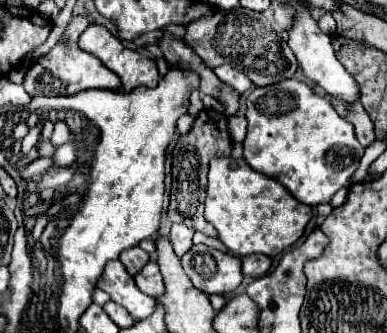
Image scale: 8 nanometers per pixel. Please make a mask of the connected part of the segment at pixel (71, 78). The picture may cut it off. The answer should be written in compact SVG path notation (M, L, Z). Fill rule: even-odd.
M74 16L72 22L66 28L66 34L64 34L64 38L68 40L68 44L56 44L54 50L44 60L40 60L38 64L30 66L30 70L26 72L26 80L24 80L24 88L28 90L30 96L44 94L40 82L42 82L42 76L46 76L46 74L50 74L52 78L60 80L60 86L58 86L56 94L76 94L76 92L88 90L88 88L108 88L108 90L120 90L122 88L120 78L116 74L112 74L112 70L108 70L106 66L102 66L102 62L98 58L92 58L90 54L84 54L84 50L78 48L76 40L78 40L78 36L82 34L82 30L88 24L90 22L88 22L86 16Z

